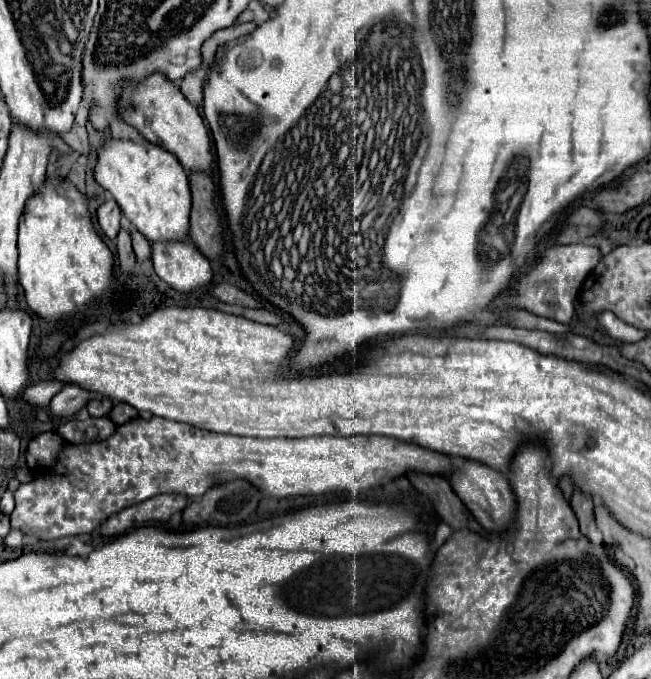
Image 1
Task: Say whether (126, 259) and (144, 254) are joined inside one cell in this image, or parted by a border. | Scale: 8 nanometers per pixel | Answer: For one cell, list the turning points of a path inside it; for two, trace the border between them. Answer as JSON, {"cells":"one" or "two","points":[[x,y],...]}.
{"cells":"two","points":[[128,227],[131,236],[132,248],[138,262]]}

